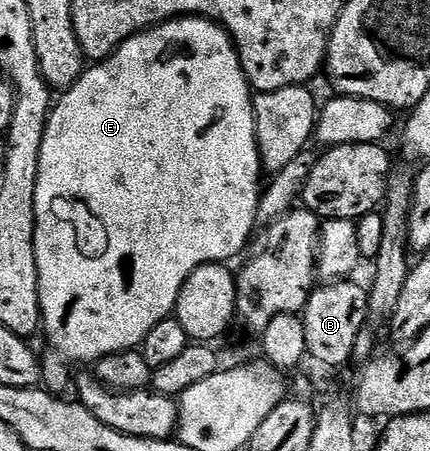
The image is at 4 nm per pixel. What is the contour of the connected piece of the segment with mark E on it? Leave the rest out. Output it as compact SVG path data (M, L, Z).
M175 17L172 21L166 21L163 25L154 25L150 29L143 29L141 33L130 37L122 45L118 46L109 57L104 60L91 64L89 68L79 77L78 82L61 94L57 98L56 104L50 110L50 117L46 120L46 134L44 143L40 147L40 171L36 179L36 231L34 232L34 250L36 251L36 267L38 268L38 294L40 295L40 307L42 308L42 329L46 333L46 341L54 345L54 353L44 357L43 388L54 396L65 396L68 385L72 383L72 367L69 361L87 361L93 363L101 359L104 355L119 353L125 349L138 349L143 339L166 317L174 312L174 306L178 304L178 296L192 271L196 271L205 265L215 263L230 263L230 260L241 251L245 250L251 244L252 234L255 232L254 225L258 221L258 200L262 198L264 188L264 170L261 165L261 154L258 152L258 130L254 120L254 103L252 100L252 90L250 84L246 81L244 71L240 67L238 52L234 50L234 43L230 40L226 30L217 25L215 21L207 21L205 17Z

